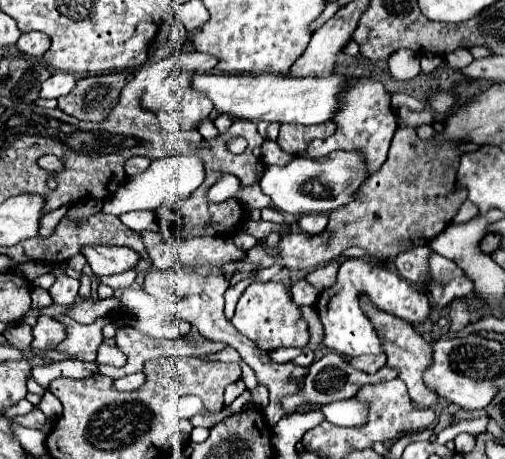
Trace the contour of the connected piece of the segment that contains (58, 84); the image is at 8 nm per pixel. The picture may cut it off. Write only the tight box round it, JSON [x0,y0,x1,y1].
[41,73,77,99]

